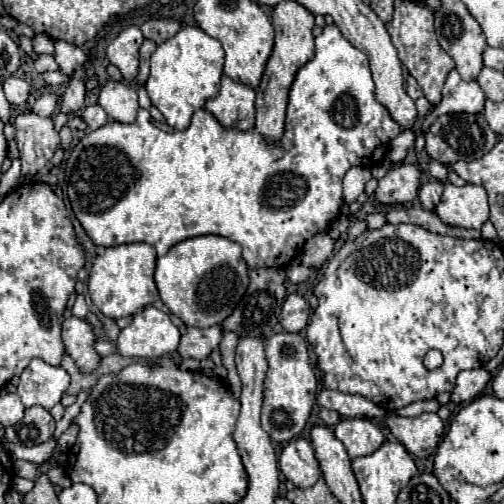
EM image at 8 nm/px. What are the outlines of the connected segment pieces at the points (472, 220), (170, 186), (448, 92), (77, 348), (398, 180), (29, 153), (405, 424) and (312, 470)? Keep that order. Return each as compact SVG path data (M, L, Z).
M448 182L442 194L442 200L436 206L436 214L446 224L480 230L490 216L486 190L474 184L454 186Z
M332 24L332 26L324 26L324 32L316 38L316 56L306 62L290 88L290 96L288 96L288 110L286 110L286 126L284 126L284 136L278 142L268 142L262 134L258 134L254 128L250 130L238 130L238 128L224 128L210 112L206 112L204 108L196 110L192 116L192 122L186 130L172 130L168 126L158 124L148 110L140 108L138 110L138 118L130 124L122 124L122 122L108 122L102 128L88 132L72 150L70 158L66 160L66 168L64 168L64 178L66 178L66 192L72 204L72 210L76 214L76 218L80 220L82 228L86 230L86 234L94 240L96 246L116 246L116 244L128 244L128 242L146 242L150 246L156 248L158 256L166 254L174 244L194 238L194 236L204 236L204 234L216 234L216 236L224 236L230 238L232 242L238 242L242 246L242 256L248 264L248 270L258 270L258 268L288 268L290 262L298 256L298 252L302 250L302 246L316 234L326 234L330 224L340 216L340 208L342 208L342 178L344 174L352 168L352 166L369 166L372 168L377 165L387 152L389 142L392 142L398 134L402 132L400 124L396 120L392 120L390 112L386 110L386 106L382 106L376 96L374 96L374 80L370 74L370 66L368 66L368 56L354 48L346 38L342 38L340 30Z
M452 70L444 82L442 88L442 102L425 116L421 124L422 135L415 141L415 150L420 152L425 147L425 138L423 133L427 132L436 118L450 112L468 112L468 114L478 114L484 110L484 90L476 80L466 82L460 78L456 70Z
M76 316L66 318L62 324L62 340L64 340L66 354L74 358L82 374L92 374L98 368L100 356L94 350L96 338L94 338L92 326L86 320Z
M402 162L388 170L388 174L378 182L374 198L382 204L406 204L418 198L420 190L420 170L414 164Z
M32 112L16 116L14 128L22 162L19 179L19 184L22 185L29 183L34 174L38 174L38 170L48 164L48 160L60 146L60 138L54 130L52 118L40 118Z
M388 414L388 426L396 440L400 440L406 450L418 458L430 456L444 434L444 422L438 414L420 414L416 418Z
M296 438L290 440L288 446L284 446L280 460L278 460L280 472L296 486L296 488L310 488L320 478L318 460L314 454L314 448L310 440Z

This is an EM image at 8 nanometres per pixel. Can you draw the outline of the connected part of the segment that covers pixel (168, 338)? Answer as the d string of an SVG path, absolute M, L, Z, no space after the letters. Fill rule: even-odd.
M146 306L136 312L132 322L120 330L116 346L122 356L158 360L176 352L180 342L180 332L172 324L170 316L164 310Z

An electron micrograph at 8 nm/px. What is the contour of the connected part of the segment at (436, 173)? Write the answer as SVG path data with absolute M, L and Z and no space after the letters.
M428 158L428 174L430 174L432 178L436 178L436 180L444 182L444 180L446 180L446 176L448 176L448 168L446 168L444 164L438 164L436 160Z

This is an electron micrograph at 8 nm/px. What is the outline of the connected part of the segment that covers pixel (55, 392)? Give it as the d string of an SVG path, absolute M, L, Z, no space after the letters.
M32 360L18 382L18 396L24 406L42 406L50 410L60 402L70 384L70 376L60 366L50 366L44 360Z

